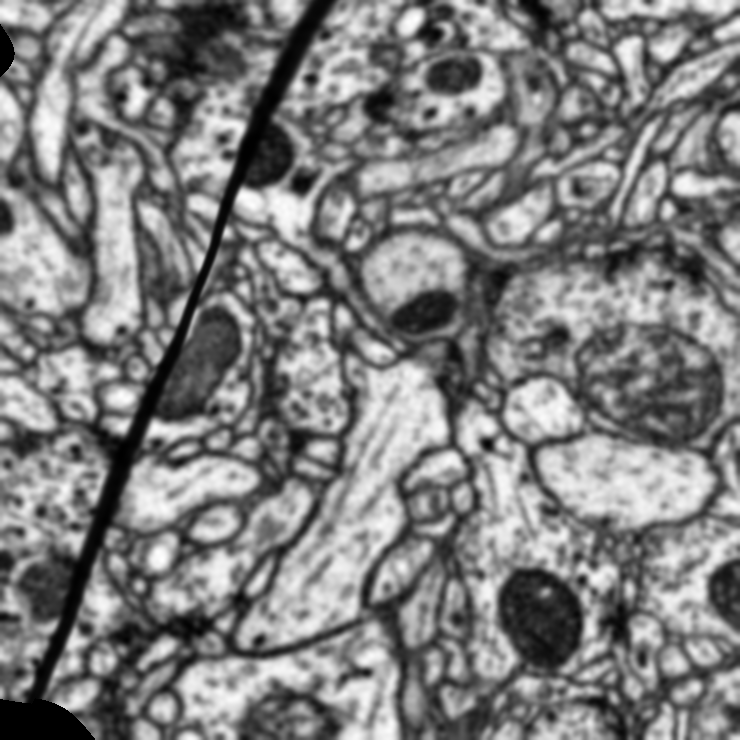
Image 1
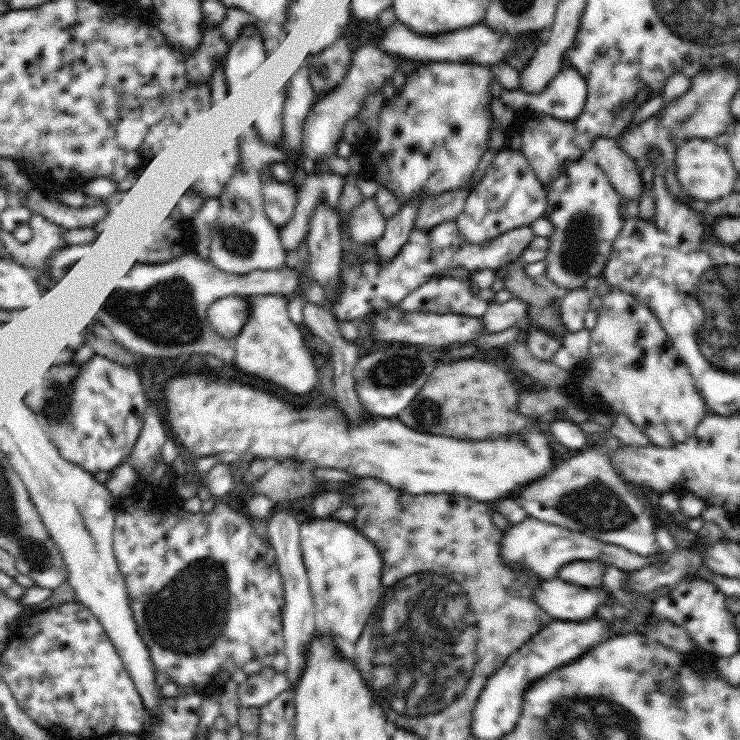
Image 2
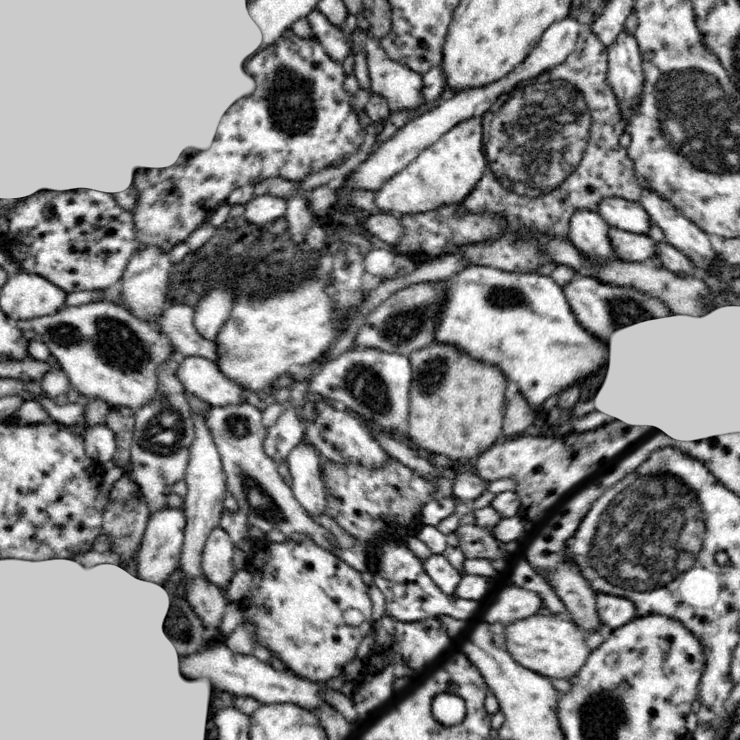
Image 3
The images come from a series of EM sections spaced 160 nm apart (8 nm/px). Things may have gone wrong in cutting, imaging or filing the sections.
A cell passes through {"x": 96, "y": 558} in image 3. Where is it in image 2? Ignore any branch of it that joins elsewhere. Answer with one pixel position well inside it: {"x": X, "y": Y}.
{"x": 180, "y": 12}

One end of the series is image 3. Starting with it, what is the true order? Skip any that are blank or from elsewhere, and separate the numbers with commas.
3, 2, 1

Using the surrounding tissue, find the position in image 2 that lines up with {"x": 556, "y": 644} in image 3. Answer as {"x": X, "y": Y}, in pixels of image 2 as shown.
{"x": 701, "y": 178}

